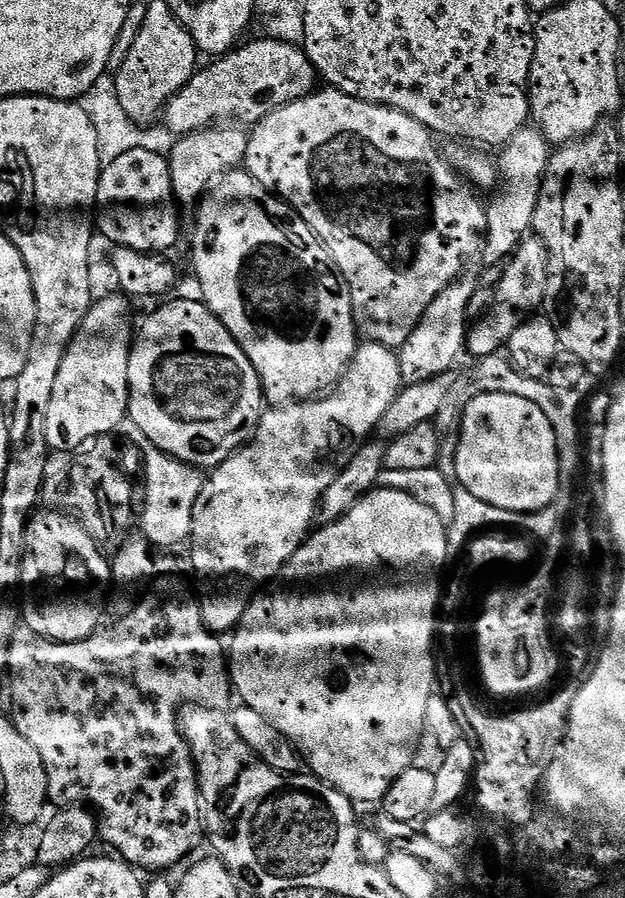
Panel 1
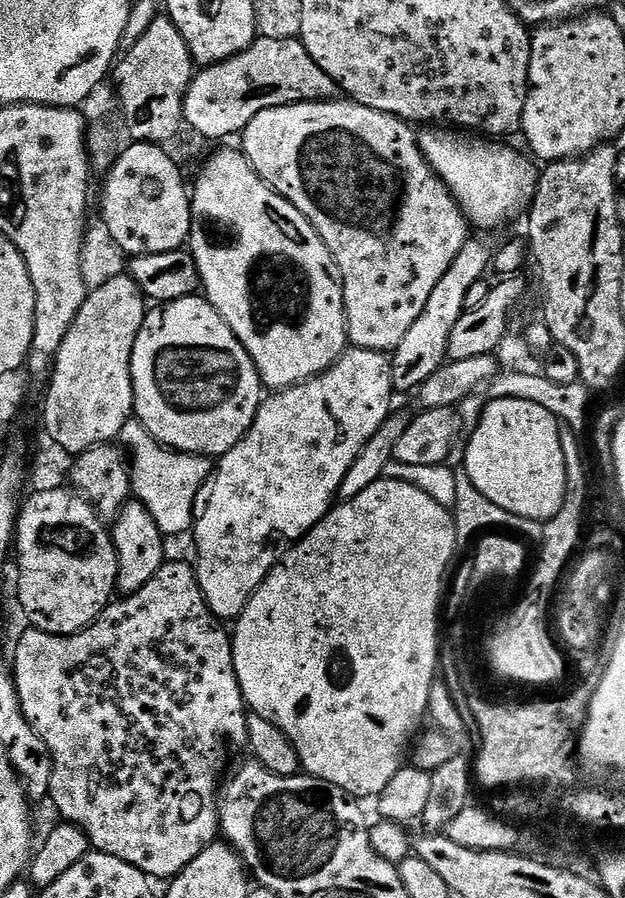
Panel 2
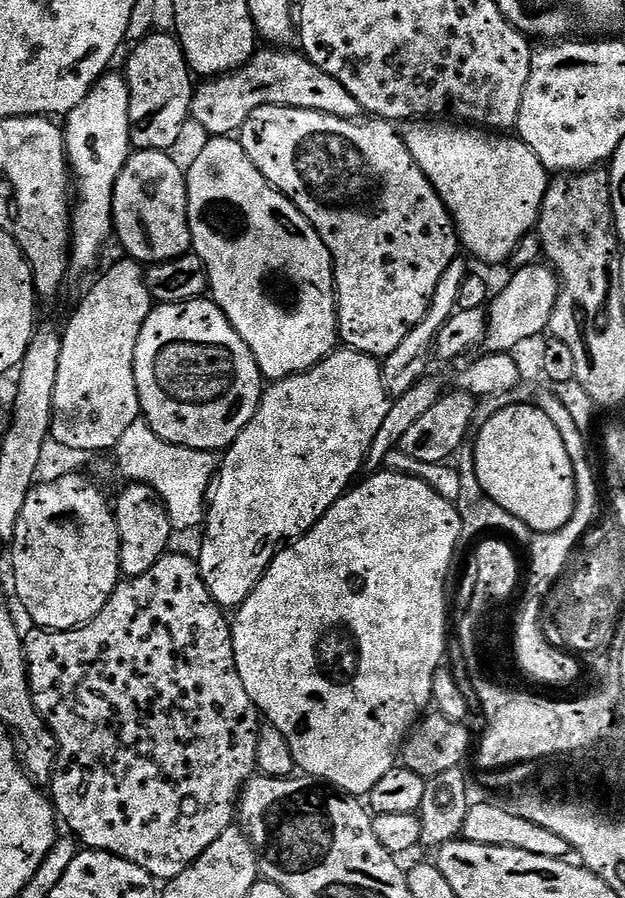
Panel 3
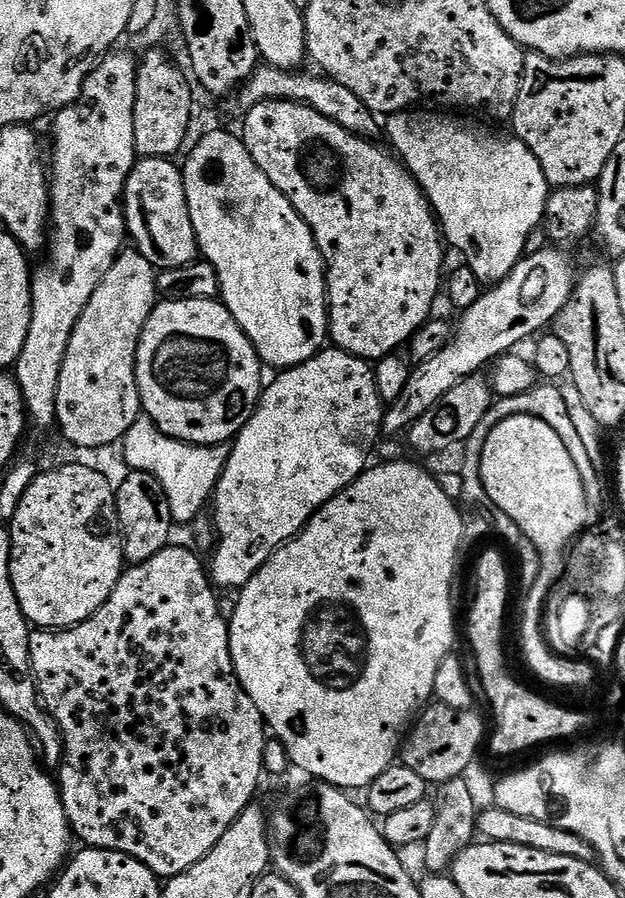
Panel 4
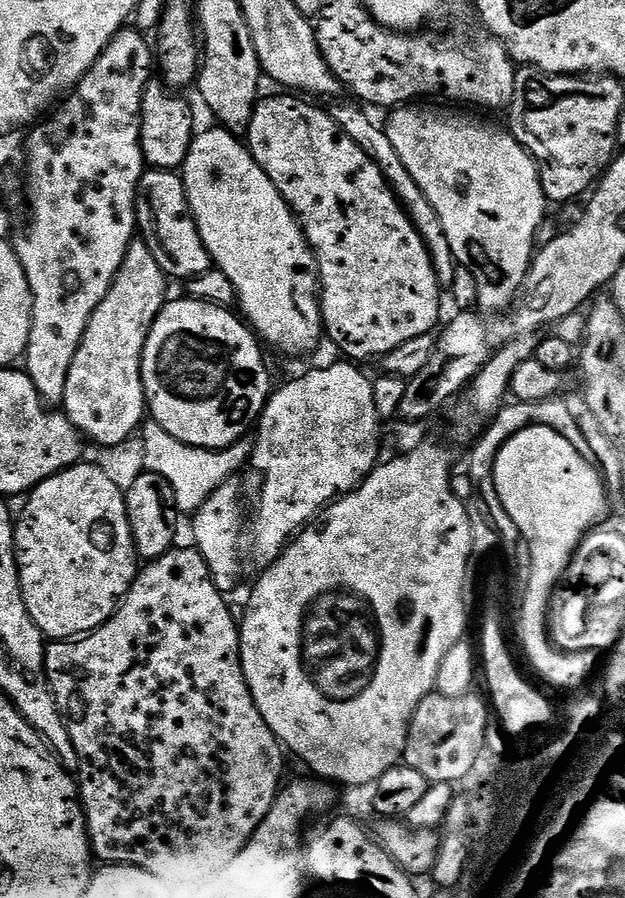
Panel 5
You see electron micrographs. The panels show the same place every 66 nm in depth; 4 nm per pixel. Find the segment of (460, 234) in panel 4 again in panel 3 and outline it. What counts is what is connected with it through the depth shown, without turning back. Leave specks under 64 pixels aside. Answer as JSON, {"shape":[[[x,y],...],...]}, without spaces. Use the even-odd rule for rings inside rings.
{"shape":[[[417,118],[403,125],[406,150],[418,162],[422,174],[448,207],[456,226],[459,243],[476,260],[484,264],[500,264],[520,244],[520,239],[536,227],[540,207],[550,183],[550,173],[538,162],[538,154],[530,150],[515,135],[489,134],[480,126],[461,126],[456,122],[441,122],[436,118]]]}

